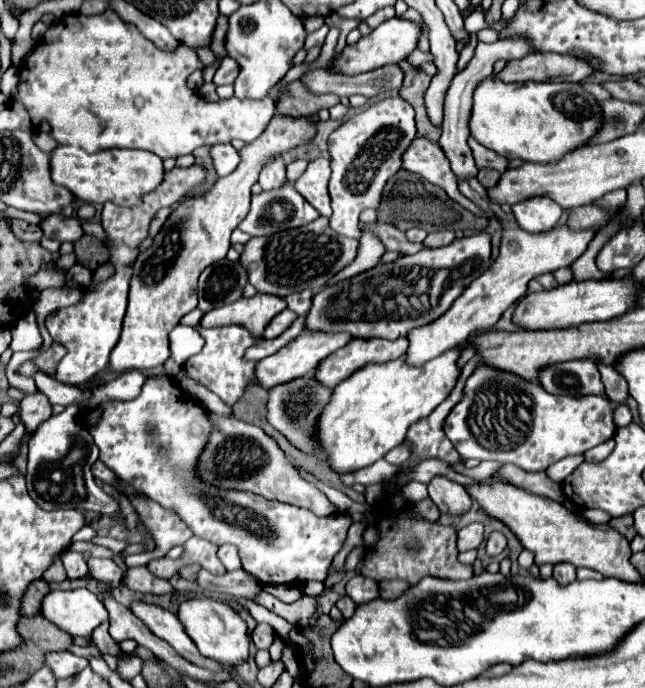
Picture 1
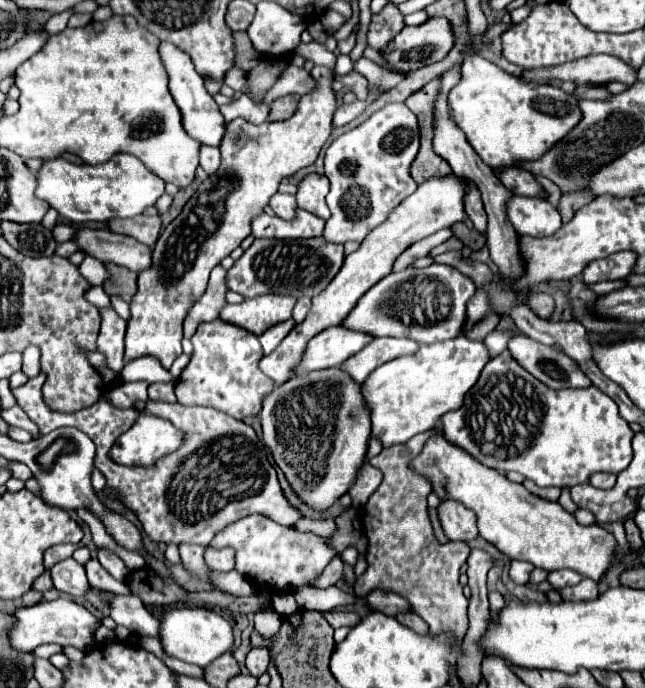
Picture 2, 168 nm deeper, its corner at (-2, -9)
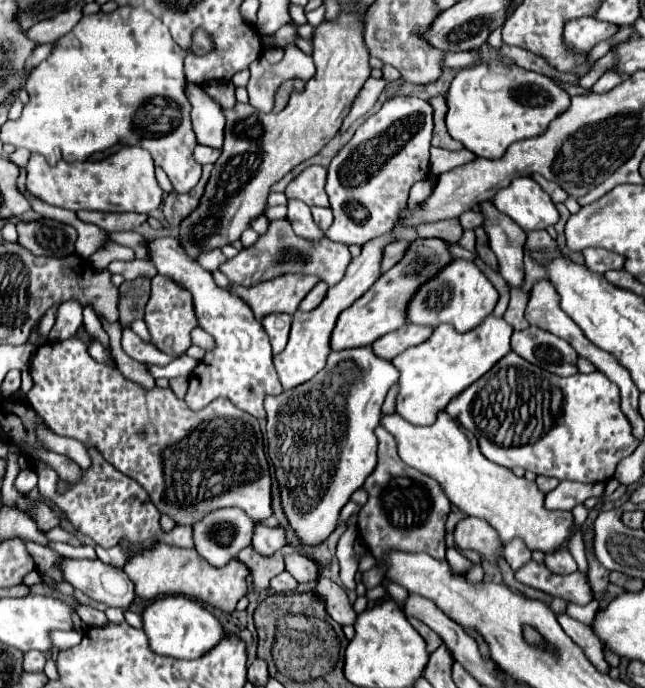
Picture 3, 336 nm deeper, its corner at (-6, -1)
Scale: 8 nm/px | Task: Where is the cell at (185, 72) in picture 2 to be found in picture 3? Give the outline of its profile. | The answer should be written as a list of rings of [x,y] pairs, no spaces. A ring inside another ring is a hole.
[[[188,83],[186,93],[192,106],[191,120],[196,141],[206,147],[220,149],[224,143],[226,123],[222,107],[196,83]]]

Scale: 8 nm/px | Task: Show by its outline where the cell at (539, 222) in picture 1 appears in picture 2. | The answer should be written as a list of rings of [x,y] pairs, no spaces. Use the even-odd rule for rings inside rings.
[[[514,195],[508,203],[508,217],[520,235],[550,237],[562,227],[562,217],[556,207],[538,197]]]

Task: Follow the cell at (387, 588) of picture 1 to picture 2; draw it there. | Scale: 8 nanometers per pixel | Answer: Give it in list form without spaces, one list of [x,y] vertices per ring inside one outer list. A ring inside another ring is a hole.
[[[400,613],[400,615],[396,615],[396,619],[398,619],[400,623],[404,623],[406,627],[410,627],[412,631],[428,633],[428,625],[426,625],[416,613]]]

